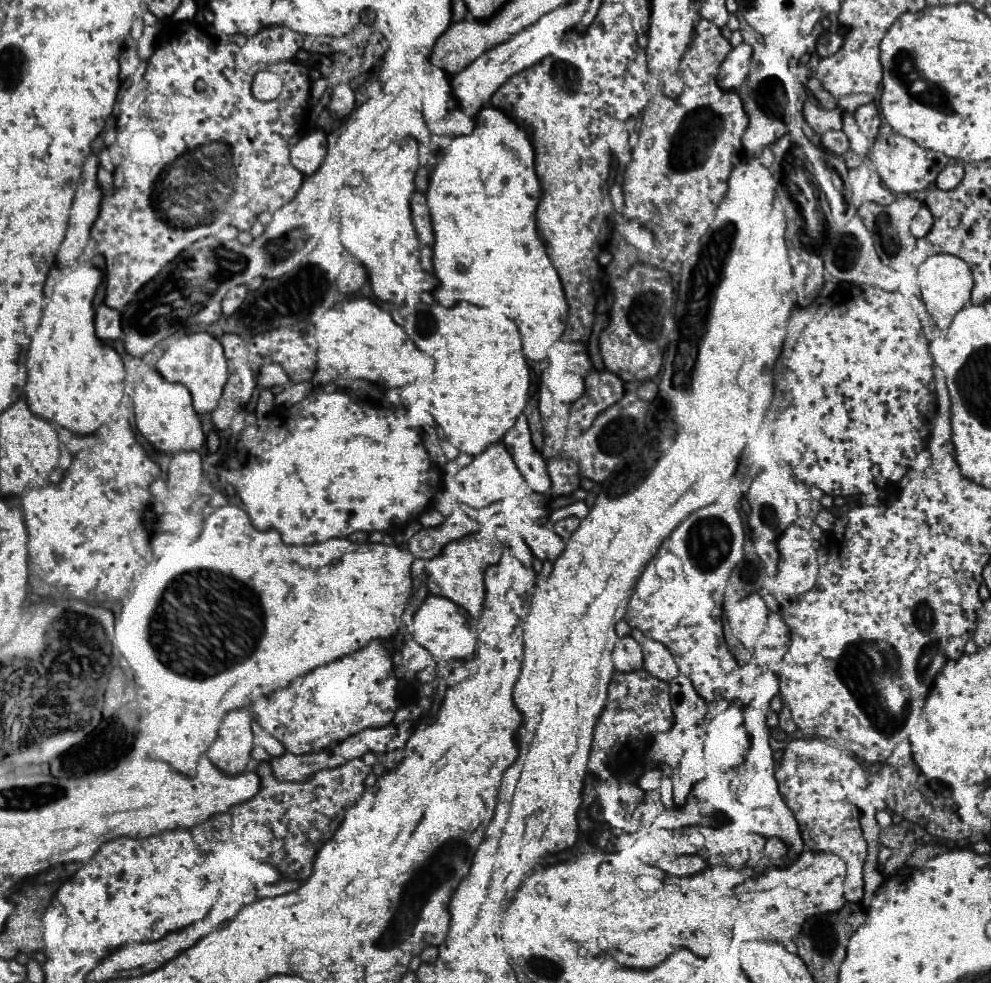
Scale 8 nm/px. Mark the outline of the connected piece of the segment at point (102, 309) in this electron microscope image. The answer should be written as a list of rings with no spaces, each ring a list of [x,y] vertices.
[[[104,304],[96,308],[94,316],[94,326],[96,326],[96,336],[100,340],[120,340],[122,338],[122,328],[120,328],[120,312],[112,310]]]

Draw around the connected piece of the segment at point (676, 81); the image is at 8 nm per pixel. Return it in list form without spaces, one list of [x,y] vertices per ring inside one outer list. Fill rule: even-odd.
[[[670,72],[662,74],[662,86],[664,86],[664,94],[668,98],[678,98],[678,94],[682,94],[682,90],[684,90],[682,78],[678,74],[670,74]]]

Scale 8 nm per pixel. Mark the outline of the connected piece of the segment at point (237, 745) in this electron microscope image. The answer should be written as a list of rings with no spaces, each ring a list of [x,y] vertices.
[[[240,708],[234,712],[228,712],[220,724],[218,730],[218,738],[214,740],[214,744],[208,748],[208,758],[212,760],[212,764],[220,770],[224,770],[226,774],[242,774],[248,770],[250,760],[252,760],[252,748],[254,748],[254,734],[252,734],[252,716],[248,708]]]

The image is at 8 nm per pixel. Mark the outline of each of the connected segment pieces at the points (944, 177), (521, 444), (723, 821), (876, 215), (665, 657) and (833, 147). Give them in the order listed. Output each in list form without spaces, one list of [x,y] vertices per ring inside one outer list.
[[[960,162],[948,164],[946,170],[942,170],[942,174],[938,174],[938,178],[936,178],[936,186],[942,188],[942,190],[956,188],[958,182],[962,180],[962,176],[964,176],[964,166],[962,166]]]
[[[524,414],[518,416],[516,424],[504,434],[502,442],[510,450],[518,470],[522,472],[524,480],[530,486],[530,490],[534,490],[538,494],[546,494],[546,490],[550,490],[550,476],[548,476],[542,454],[538,454],[536,448],[532,446],[530,430],[528,430],[528,422],[526,422]]]
[[[774,674],[758,676],[754,686],[754,698],[744,710],[744,726],[750,736],[750,748],[744,756],[742,764],[730,770],[716,770],[712,776],[700,780],[694,784],[694,790],[690,790],[690,798],[686,798],[686,806],[664,810],[658,816],[658,824],[662,828],[682,828],[682,826],[726,826],[734,820],[740,820],[748,824],[748,830],[766,838],[780,838],[790,846],[790,854],[796,856],[804,850],[804,842],[800,836],[798,822],[786,802],[782,800],[782,794],[778,790],[778,782],[774,778],[774,752],[770,748],[770,730],[766,724],[766,716],[770,712],[770,700],[778,694],[778,678]]]
[[[898,196],[890,206],[880,206],[876,202],[864,202],[858,208],[858,216],[862,218],[864,226],[874,234],[876,252],[880,260],[894,270],[906,270],[912,264],[912,250],[914,250],[916,238],[910,234],[910,222],[914,214],[918,214],[920,206],[922,206],[920,200],[912,196]]]
[[[644,638],[642,652],[644,652],[644,668],[652,676],[656,676],[664,682],[672,682],[678,676],[676,660],[664,644],[660,644],[656,640],[650,640],[650,638]]]
[[[828,130],[826,134],[822,134],[822,144],[824,144],[830,152],[834,152],[834,154],[838,154],[838,156],[842,156],[842,154],[850,148],[848,136],[846,136],[842,130]]]

